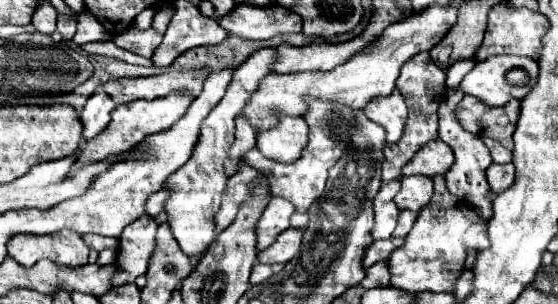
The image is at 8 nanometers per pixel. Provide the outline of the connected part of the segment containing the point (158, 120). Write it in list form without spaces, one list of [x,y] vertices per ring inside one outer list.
[[[172,92],[172,96],[162,96],[162,100],[138,100],[134,104],[116,106],[112,110],[112,122],[108,124],[108,128],[104,128],[96,138],[86,142],[84,150],[80,152],[78,162],[72,166],[72,174],[78,168],[104,160],[110,154],[128,152],[130,148],[140,144],[146,136],[170,128],[170,124],[174,124],[174,120],[178,120],[178,116],[182,116],[182,112],[186,112],[186,108],[190,106],[190,100],[194,100],[194,96],[186,96],[186,92]]]

